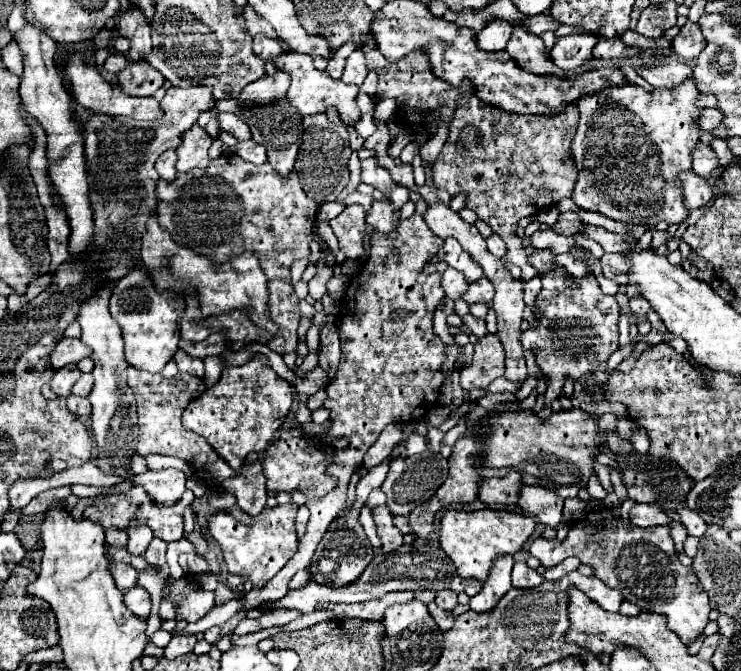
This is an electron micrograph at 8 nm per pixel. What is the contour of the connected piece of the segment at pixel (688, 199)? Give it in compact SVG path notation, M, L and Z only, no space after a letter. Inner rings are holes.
M684 171L680 173L678 179L682 181L682 197L684 197L684 205L688 211L698 209L712 199L712 189L706 185L702 177L696 177L696 173Z

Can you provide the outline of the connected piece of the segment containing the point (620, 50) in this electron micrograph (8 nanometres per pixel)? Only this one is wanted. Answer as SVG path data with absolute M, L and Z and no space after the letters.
M614 37L614 39L598 39L598 45L594 49L594 57L596 59L614 59L614 57L624 57L626 45L622 43L622 39Z

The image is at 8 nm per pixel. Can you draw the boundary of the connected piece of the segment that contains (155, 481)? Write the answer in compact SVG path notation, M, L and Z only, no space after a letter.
M160 469L134 475L130 483L133 486L142 485L150 493L150 497L154 497L154 501L164 507L176 505L186 491L186 475L178 469Z

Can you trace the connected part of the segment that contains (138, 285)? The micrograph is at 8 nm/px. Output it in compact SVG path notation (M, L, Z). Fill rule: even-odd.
M132 269L128 275L116 281L110 297L110 313L122 327L122 337L126 343L126 359L132 367L150 373L164 369L164 365L178 351L182 311L184 307L176 303L172 291L164 293L156 291L146 269Z

